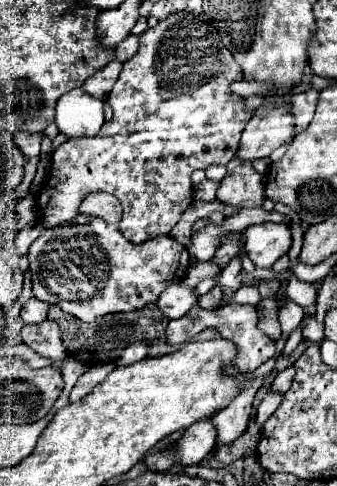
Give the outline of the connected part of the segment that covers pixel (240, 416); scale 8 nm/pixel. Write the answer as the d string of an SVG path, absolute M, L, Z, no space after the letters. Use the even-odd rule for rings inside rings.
M255 377L253 383L249 383L249 387L245 387L245 391L241 391L241 395L237 395L237 399L233 399L233 403L229 403L229 407L225 407L223 411L219 411L217 415L211 417L215 423L215 429L217 429L217 445L231 443L243 435L243 431L247 429L247 423L249 423L253 397L261 385L263 385L263 379Z

